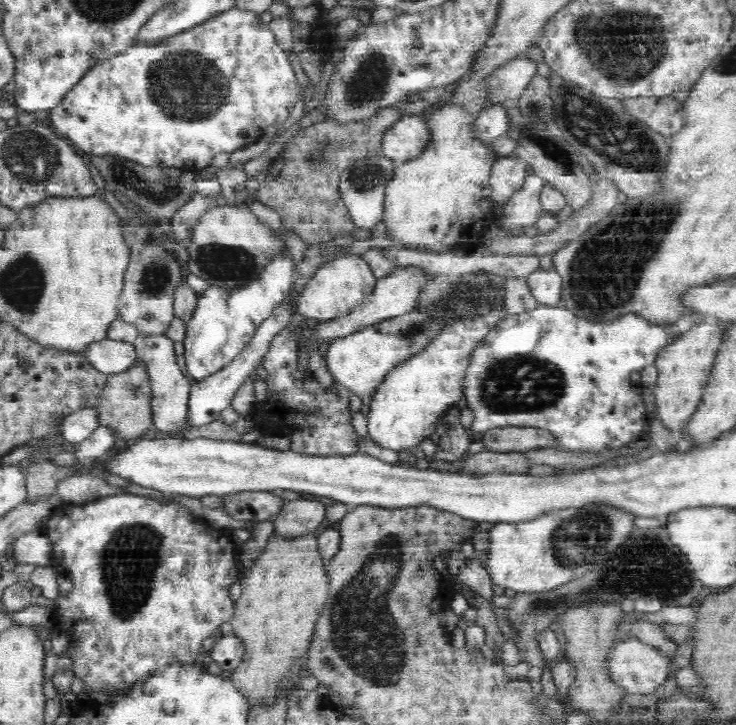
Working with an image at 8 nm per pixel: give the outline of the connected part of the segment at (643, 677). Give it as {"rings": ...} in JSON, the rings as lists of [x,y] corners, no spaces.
{"rings":[[[629,636],[612,646],[608,654],[607,670],[611,680],[626,689],[626,694],[652,694],[658,686],[666,682],[671,660],[672,656],[667,656],[657,648]]]}

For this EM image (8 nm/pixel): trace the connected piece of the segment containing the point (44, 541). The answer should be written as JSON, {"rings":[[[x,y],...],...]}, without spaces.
{"rings":[[[39,528],[32,529],[13,542],[13,558],[36,567],[51,566],[52,541]]]}

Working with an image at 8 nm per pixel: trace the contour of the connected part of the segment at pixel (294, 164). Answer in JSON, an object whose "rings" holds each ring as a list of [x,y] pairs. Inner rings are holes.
{"rings":[[[386,108],[368,120],[348,124],[337,124],[335,120],[326,120],[326,122],[299,129],[296,135],[286,142],[278,156],[272,160],[265,181],[258,186],[256,197],[250,199],[258,200],[264,205],[272,207],[279,214],[281,220],[288,223],[288,228],[308,245],[328,243],[337,236],[351,235],[356,226],[351,222],[339,193],[341,174],[347,166],[354,165],[368,156],[380,154],[384,134],[400,118],[403,118],[400,110]]]}

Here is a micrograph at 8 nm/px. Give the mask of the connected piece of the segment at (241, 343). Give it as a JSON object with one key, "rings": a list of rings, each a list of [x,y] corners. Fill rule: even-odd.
{"rings":[[[286,252],[284,256],[274,256],[262,275],[244,287],[227,291],[225,288],[209,286],[206,292],[199,294],[192,318],[186,324],[186,338],[182,340],[186,367],[193,382],[202,381],[219,372],[244,351],[258,326],[272,316],[272,312],[292,293],[294,275],[294,261]]]}

